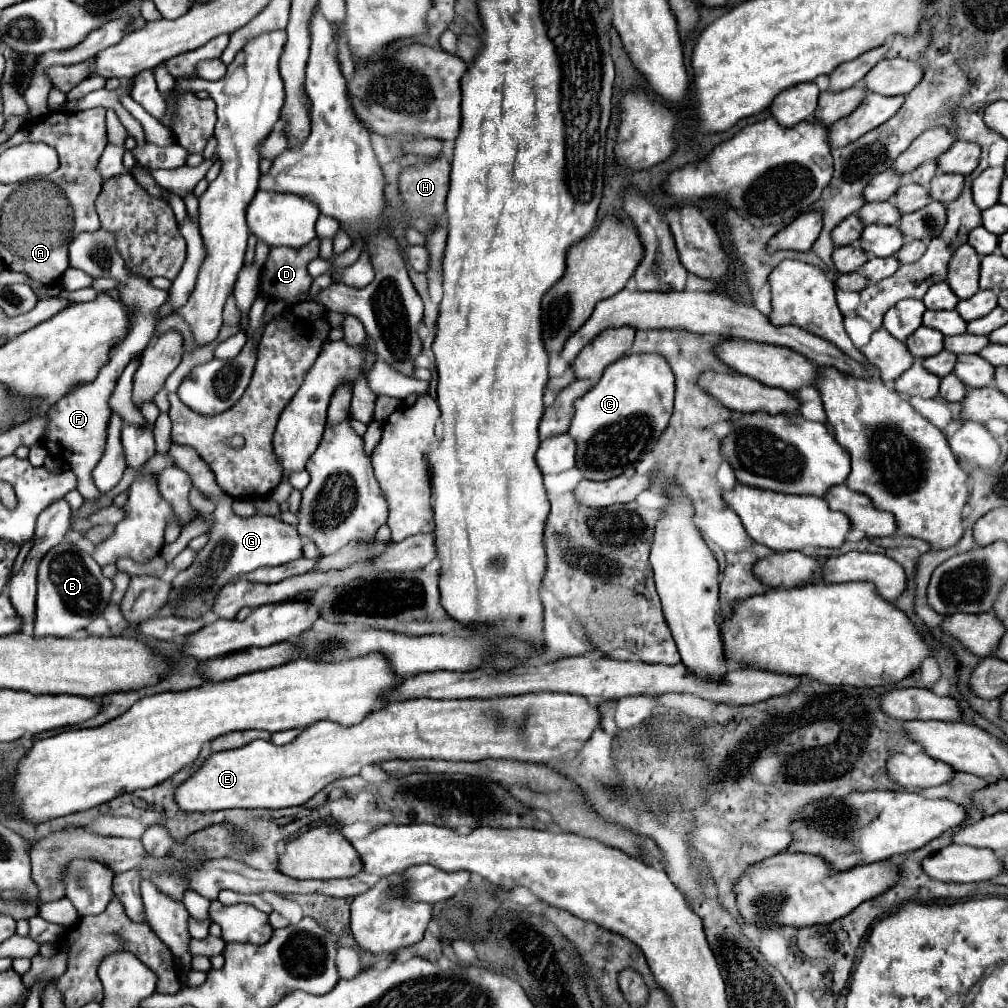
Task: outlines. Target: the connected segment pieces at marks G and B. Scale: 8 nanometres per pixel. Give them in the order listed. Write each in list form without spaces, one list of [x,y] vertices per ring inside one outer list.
[[[171,445],[169,455],[175,459],[175,465],[183,471],[189,473],[191,481],[195,487],[203,487],[203,491],[217,501],[217,509],[213,513],[213,523],[207,531],[209,541],[207,545],[197,551],[197,557],[191,567],[181,571],[173,579],[173,591],[175,599],[169,599],[169,609],[177,617],[185,619],[197,619],[205,617],[213,609],[215,595],[221,587],[225,587],[229,581],[233,581],[237,575],[251,573],[257,567],[277,567],[283,563],[289,563],[293,559],[299,559],[303,555],[303,541],[293,525],[287,525],[279,521],[277,517],[269,515],[253,515],[253,517],[239,517],[233,513],[231,503],[233,499],[217,487],[215,475],[209,471],[209,465],[201,461],[201,457],[191,449],[191,447],[181,447],[181,445]]]
[[[65,541],[53,547],[41,559],[37,581],[37,637],[71,637],[73,633],[83,631],[91,623],[93,615],[105,611],[113,593],[113,581],[101,573],[101,567],[95,563],[95,559]]]

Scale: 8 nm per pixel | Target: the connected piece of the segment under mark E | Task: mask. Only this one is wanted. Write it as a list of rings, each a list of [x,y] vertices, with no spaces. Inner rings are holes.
[[[527,693],[527,695],[511,695],[511,697],[497,697],[497,699],[457,699],[457,701],[437,701],[437,699],[409,699],[409,701],[391,701],[387,707],[373,711],[369,717],[365,717],[359,725],[353,727],[343,727],[335,721],[317,721],[311,727],[303,729],[299,733],[297,739],[293,739],[291,743],[277,747],[269,741],[257,739],[241,749],[231,749],[231,751],[221,751],[221,753],[213,753],[209,755],[209,759],[203,763],[203,767],[199,771],[195,771],[185,783],[179,785],[177,789],[177,803],[181,809],[185,811],[219,811],[219,809],[231,809],[231,807],[245,807],[245,809],[283,809],[283,807],[293,807],[293,805],[301,805],[305,801],[309,801],[315,793],[319,793],[325,785],[329,785],[333,779],[341,779],[341,777],[349,777],[349,775],[357,775],[361,771],[361,767],[369,765],[369,763],[385,763],[391,759],[451,759],[451,761],[479,761],[479,759],[511,759],[511,757],[521,757],[519,761],[531,761],[531,763],[549,763],[553,759],[559,757],[571,757],[577,751],[581,751],[581,747],[589,741],[589,735],[593,735],[593,731],[599,727],[601,723],[601,713],[595,705],[591,705],[585,697],[581,695],[571,695],[571,693]]]

